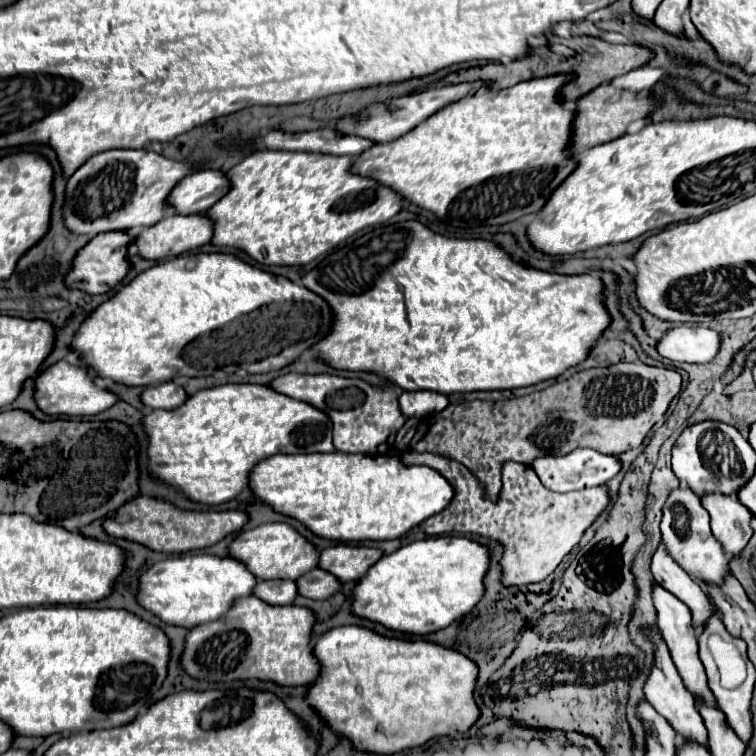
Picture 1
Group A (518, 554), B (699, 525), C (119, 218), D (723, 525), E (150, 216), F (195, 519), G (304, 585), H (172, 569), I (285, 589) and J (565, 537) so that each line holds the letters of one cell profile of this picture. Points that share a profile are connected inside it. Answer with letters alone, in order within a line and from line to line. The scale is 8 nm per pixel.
A J
B
C E
D
F
G
H
I

